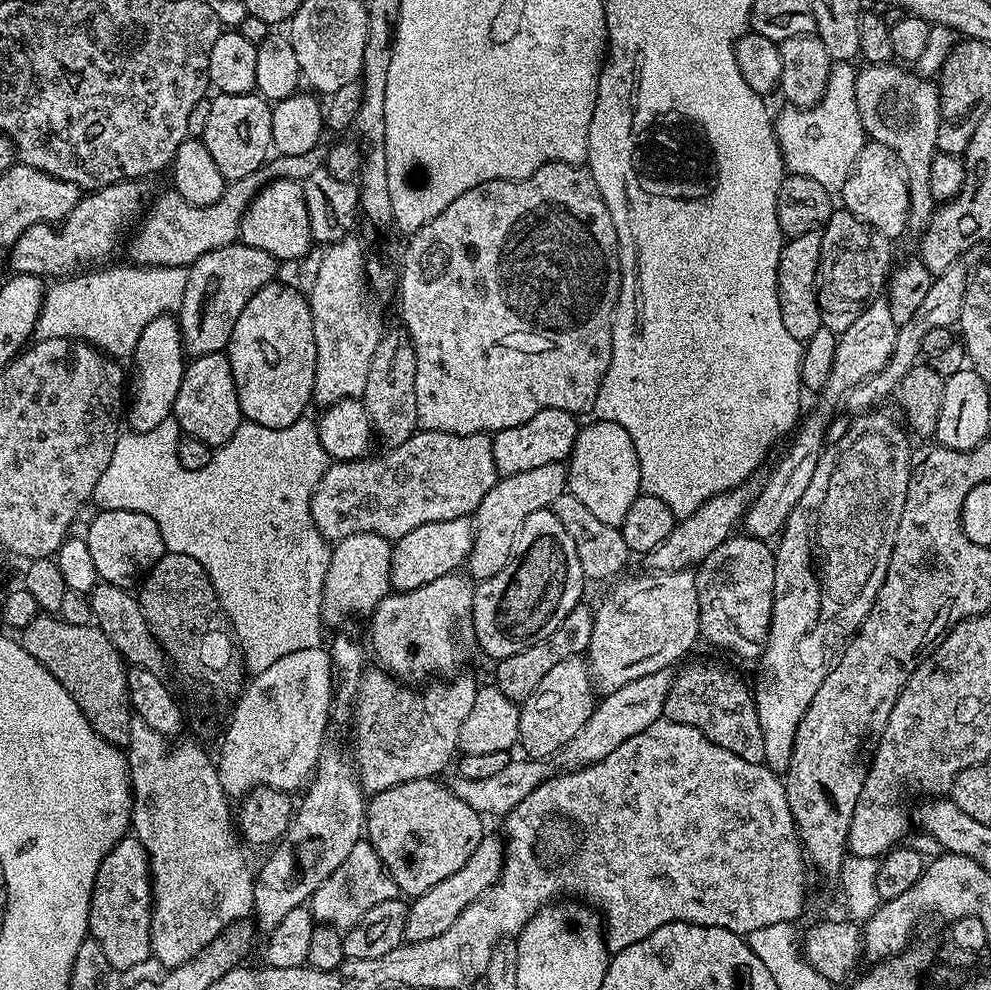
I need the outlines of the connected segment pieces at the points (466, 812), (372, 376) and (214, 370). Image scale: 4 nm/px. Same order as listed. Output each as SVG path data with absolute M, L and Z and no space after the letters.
M436 778L407 780L390 786L390 790L375 793L366 804L366 839L374 846L390 878L394 878L401 893L408 898L420 896L426 890L430 890L430 886L438 886L438 882L462 870L462 866L466 866L470 854L478 850L478 842L482 842L486 834L483 824L485 821L481 814L456 797L451 787L444 785L443 788L440 782Z
M396 326L383 333L374 350L374 358L370 358L370 374L366 374L366 390L362 397L364 411L368 414L368 421L372 424L372 431L377 437L385 440L388 448L397 448L402 442L412 437L418 428L418 398L414 398L414 370L416 369L416 355L412 339L403 327Z
M224 352L206 354L187 361L182 374L182 386L178 386L178 398L174 398L172 416L180 424L185 437L206 442L214 450L234 438L234 430L238 430L242 417L234 374Z

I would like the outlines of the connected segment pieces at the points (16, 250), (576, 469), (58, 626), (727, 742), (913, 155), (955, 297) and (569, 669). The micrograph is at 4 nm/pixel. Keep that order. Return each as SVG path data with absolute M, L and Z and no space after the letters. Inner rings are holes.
M132 180L132 188L114 188L110 185L92 190L81 199L78 206L74 206L71 217L57 227L60 228L57 232L52 229L55 227L51 223L35 224L22 230L6 253L11 271L41 278L67 278L73 275L72 264L76 264L76 260L84 260L88 252L104 252L104 248L112 244L112 232L124 228L120 216L124 216L128 208L136 208L136 196L140 196L136 180Z
M597 419L596 424L588 424L576 433L576 441L572 454L568 457L567 491L578 498L578 502L586 507L601 522L615 528L620 527L622 518L626 518L626 510L641 495L640 463L634 450L634 442L630 442L630 434L609 420Z
M41 614L34 618L34 622L30 622L30 626L19 629L18 643L26 650L26 654L42 662L42 666L46 666L46 670L50 670L50 674L54 674L54 678L58 678L62 686L66 686L66 694L70 694L70 698L78 702L78 710L82 710L86 722L94 726L94 730L103 740L110 742L115 748L127 749L130 742L130 722L134 719L134 713L128 700L126 662L120 657L110 638L106 638L106 634L102 634L102 630L95 623L70 626L55 615Z
M688 664L672 677L672 685L666 695L663 719L673 720L686 726L694 726L710 742L746 758L746 762L764 763L764 739L758 722L758 710L754 692L728 668L720 664Z
M899 63L868 64L856 74L856 101L865 137L890 146L904 167L908 183L907 223L923 229L934 211L930 194L930 162L936 157L940 118L940 90L931 79L924 79Z
M957 262L951 264L947 270L939 273L933 279L930 290L926 290L926 299L919 304L914 318L910 318L906 323L897 327L894 350L892 357L886 362L886 366L882 366L882 370L878 370L878 374L866 378L858 386L854 386L844 393L842 403L844 403L846 411L852 412L851 414L863 414L873 406L879 405L876 404L879 400L886 399L891 392L893 395L899 389L902 378L906 378L906 370L913 368L921 359L920 343L927 331L935 328L952 328L959 321L969 275L970 268L967 268L964 262Z
M583 659L563 660L558 662L538 682L534 694L520 705L520 738L519 747L524 747L523 755L534 760L545 760L555 757L560 748L566 746L574 734L585 726L591 712L596 708L597 697ZM593 696L593 697L592 697Z

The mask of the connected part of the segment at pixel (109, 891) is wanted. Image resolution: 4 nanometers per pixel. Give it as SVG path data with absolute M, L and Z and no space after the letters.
M129 834L117 842L102 858L102 866L98 866L96 881L92 887L90 910L88 911L88 931L91 939L102 946L110 966L114 966L121 974L127 973L127 968L136 968L144 964L152 956L150 946L150 922L152 921L152 872L148 868L148 855L138 842L135 835Z

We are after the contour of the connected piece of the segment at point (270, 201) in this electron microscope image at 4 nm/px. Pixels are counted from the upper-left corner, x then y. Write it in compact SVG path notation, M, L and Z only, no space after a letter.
M277 178L264 185L240 223L239 239L258 250L266 250L277 262L300 260L314 248L310 214L306 214L304 185L299 180Z

